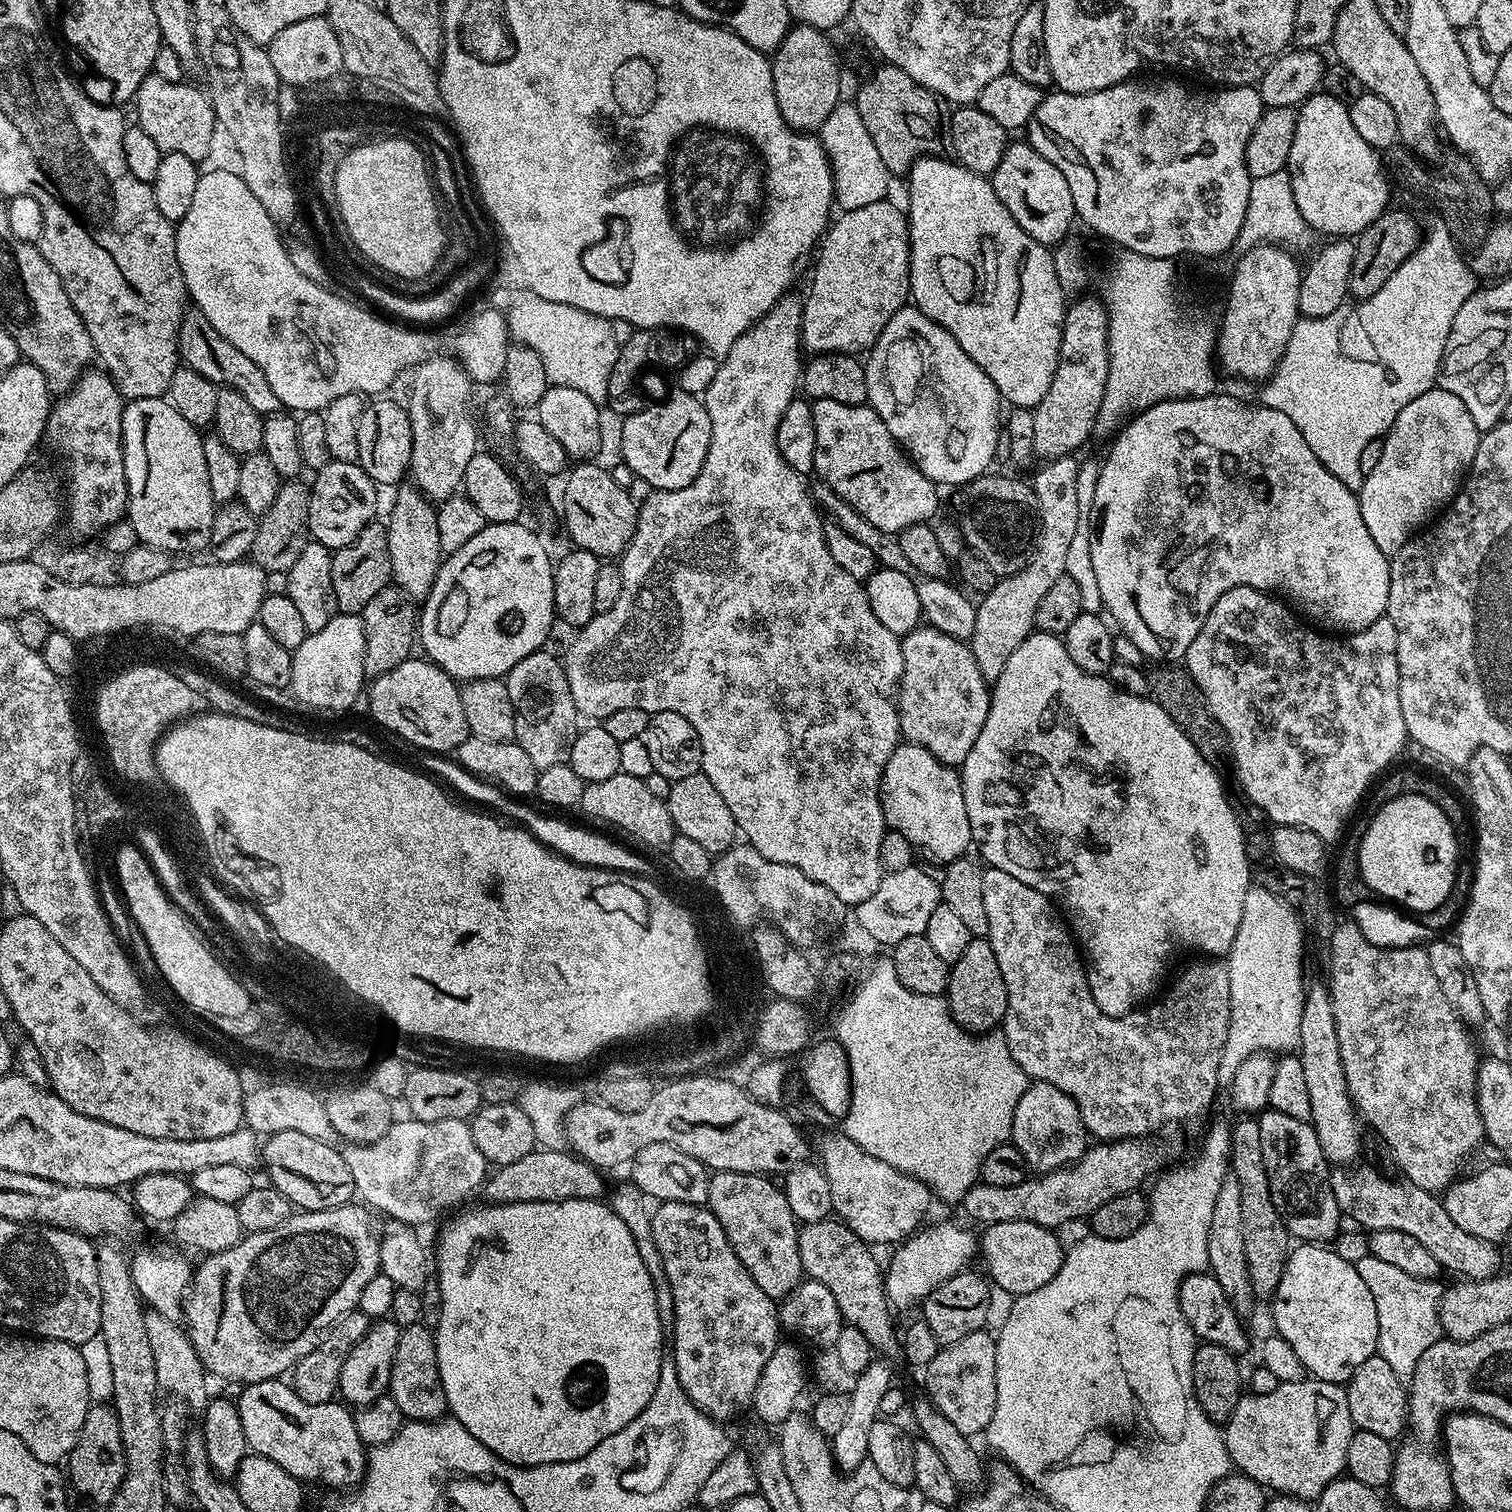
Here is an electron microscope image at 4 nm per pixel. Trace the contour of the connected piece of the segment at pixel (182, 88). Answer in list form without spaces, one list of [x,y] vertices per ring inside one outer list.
[[[148,75],[142,86],[138,86],[134,97],[135,123],[146,130],[146,134],[150,134],[154,142],[158,142],[161,152],[186,154],[186,158],[203,162],[212,148],[212,135],[218,132],[218,125],[212,109],[211,95],[203,87],[195,88],[188,83],[166,82],[166,78]]]

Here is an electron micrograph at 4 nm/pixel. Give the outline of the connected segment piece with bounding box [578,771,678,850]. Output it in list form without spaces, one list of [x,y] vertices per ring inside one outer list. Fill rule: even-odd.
[[[616,772],[597,784],[585,784],[578,808],[596,820],[605,820],[606,823],[629,832],[634,839],[641,840],[652,848],[667,849],[668,843],[678,834],[670,818],[667,803],[654,798],[644,780],[634,778],[625,772]]]

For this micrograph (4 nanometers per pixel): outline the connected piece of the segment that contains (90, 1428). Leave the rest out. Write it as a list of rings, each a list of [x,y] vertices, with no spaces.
[[[108,1404],[91,1405],[76,1439],[75,1447],[66,1461],[66,1467],[68,1467],[66,1474],[73,1491],[76,1490],[100,1506],[107,1506],[122,1484],[125,1466],[126,1458],[116,1412]]]

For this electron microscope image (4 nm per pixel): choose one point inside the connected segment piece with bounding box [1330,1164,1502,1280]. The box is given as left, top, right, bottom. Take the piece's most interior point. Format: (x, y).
(1374, 1202)

